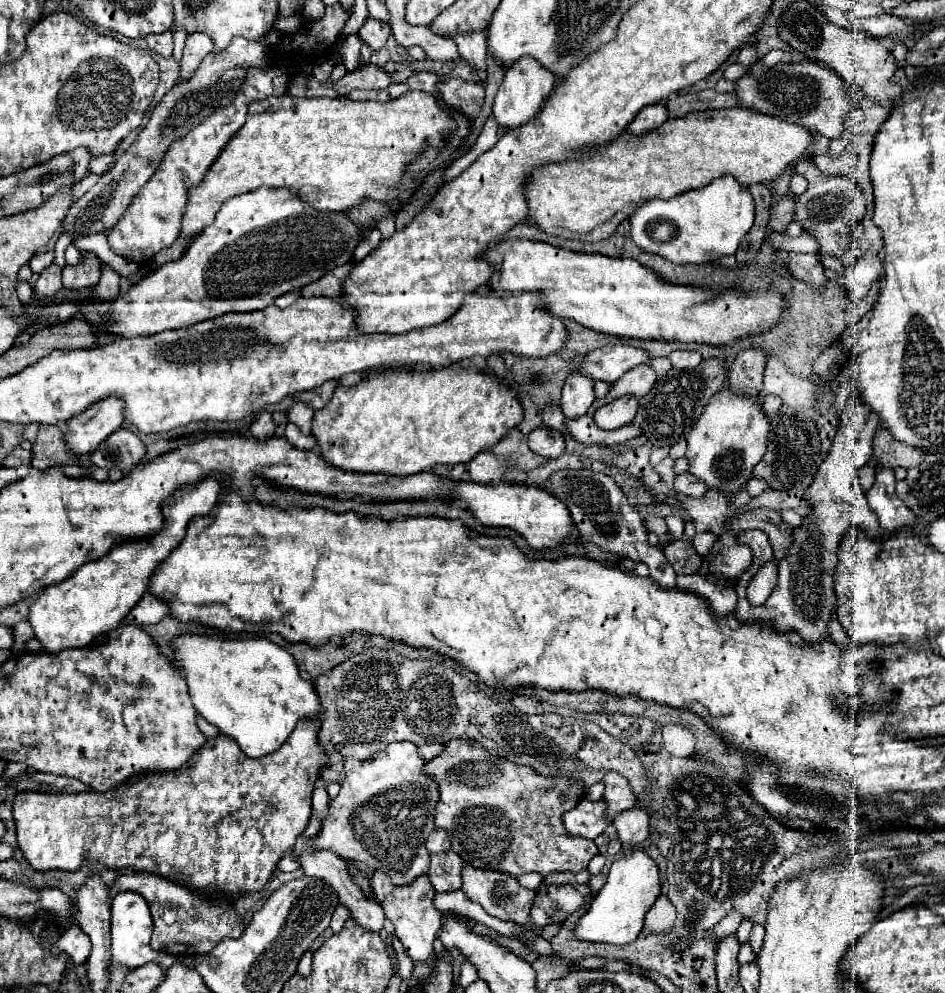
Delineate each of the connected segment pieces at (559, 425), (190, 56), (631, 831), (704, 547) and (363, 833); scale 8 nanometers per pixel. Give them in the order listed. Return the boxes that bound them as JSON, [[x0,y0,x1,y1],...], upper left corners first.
[[543,405,567,431],[179,33,215,81],[613,807,649,845],[693,533,717,557],[309,743,439,885]]

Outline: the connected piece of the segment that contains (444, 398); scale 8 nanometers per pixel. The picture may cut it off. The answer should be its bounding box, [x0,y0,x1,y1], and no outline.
[313,363,523,477]

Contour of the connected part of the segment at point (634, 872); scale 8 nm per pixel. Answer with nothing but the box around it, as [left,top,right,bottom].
[575,847,661,945]

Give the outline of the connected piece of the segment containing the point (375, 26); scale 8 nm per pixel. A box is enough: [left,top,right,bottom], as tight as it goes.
[357,19,391,51]

